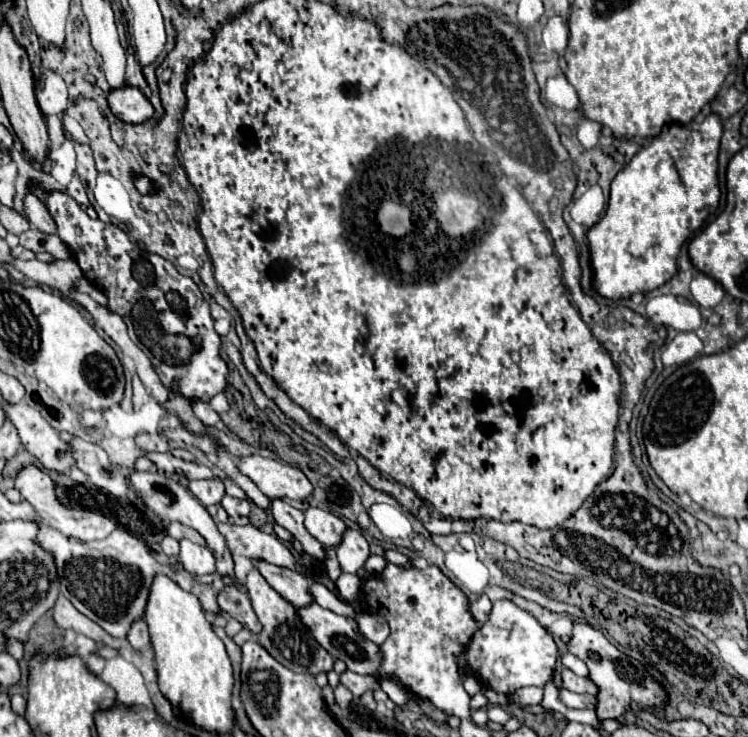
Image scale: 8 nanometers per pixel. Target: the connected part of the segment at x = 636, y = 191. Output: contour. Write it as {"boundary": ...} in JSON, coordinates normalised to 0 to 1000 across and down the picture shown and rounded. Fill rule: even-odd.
{"boundary":[[[948,156],[937,167],[921,170],[894,170],[876,186],[868,197],[862,197],[844,221],[822,237],[817,246],[817,265],[809,292],[801,303],[790,308],[785,324],[790,330],[790,365],[793,365],[793,392],[811,406],[833,406],[849,398],[870,398],[889,387],[905,370],[905,346],[910,332],[945,300],[951,289],[956,289],[961,278],[961,251],[959,256],[929,256],[926,246],[934,240],[937,221],[956,221],[959,240],[959,210],[961,191],[967,183],[967,164],[961,156]]]}

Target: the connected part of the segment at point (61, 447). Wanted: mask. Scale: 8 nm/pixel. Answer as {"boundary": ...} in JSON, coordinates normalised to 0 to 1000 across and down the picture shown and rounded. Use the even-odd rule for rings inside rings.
{"boundary":[[[1,541],[1,550],[9,569],[25,585],[33,609],[49,620],[60,636],[87,642],[98,631],[90,601],[79,596],[76,585],[57,569],[57,563],[52,563],[52,558],[39,552],[33,544],[17,550]]]}

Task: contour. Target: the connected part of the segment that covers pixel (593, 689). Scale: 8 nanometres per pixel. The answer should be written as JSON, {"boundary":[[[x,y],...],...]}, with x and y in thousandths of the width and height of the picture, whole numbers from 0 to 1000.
{"boundary":[[[753,908],[753,929],[766,940],[787,940],[787,943],[801,940],[801,932],[787,919],[771,919],[761,908]]]}

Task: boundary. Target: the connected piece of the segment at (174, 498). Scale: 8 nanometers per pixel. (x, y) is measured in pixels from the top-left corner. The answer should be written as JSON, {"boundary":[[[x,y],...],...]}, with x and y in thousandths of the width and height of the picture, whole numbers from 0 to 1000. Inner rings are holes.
{"boundary":[[[172,639],[170,645],[170,655],[172,655],[172,664],[199,688],[205,691],[210,699],[226,704],[226,707],[239,707],[245,712],[253,712],[258,718],[263,718],[274,731],[277,731],[277,739],[285,745],[285,753],[290,758],[290,775],[293,780],[298,783],[298,791],[317,791],[314,780],[311,780],[311,758],[309,758],[309,750],[306,745],[301,742],[301,731],[298,726],[293,726],[290,715],[287,715],[287,707],[282,704],[282,699],[277,696],[277,691],[261,677],[261,672],[253,669],[250,661],[239,658],[237,653],[231,650],[223,650],[221,645],[213,645],[213,642],[189,642],[189,639]]]}

